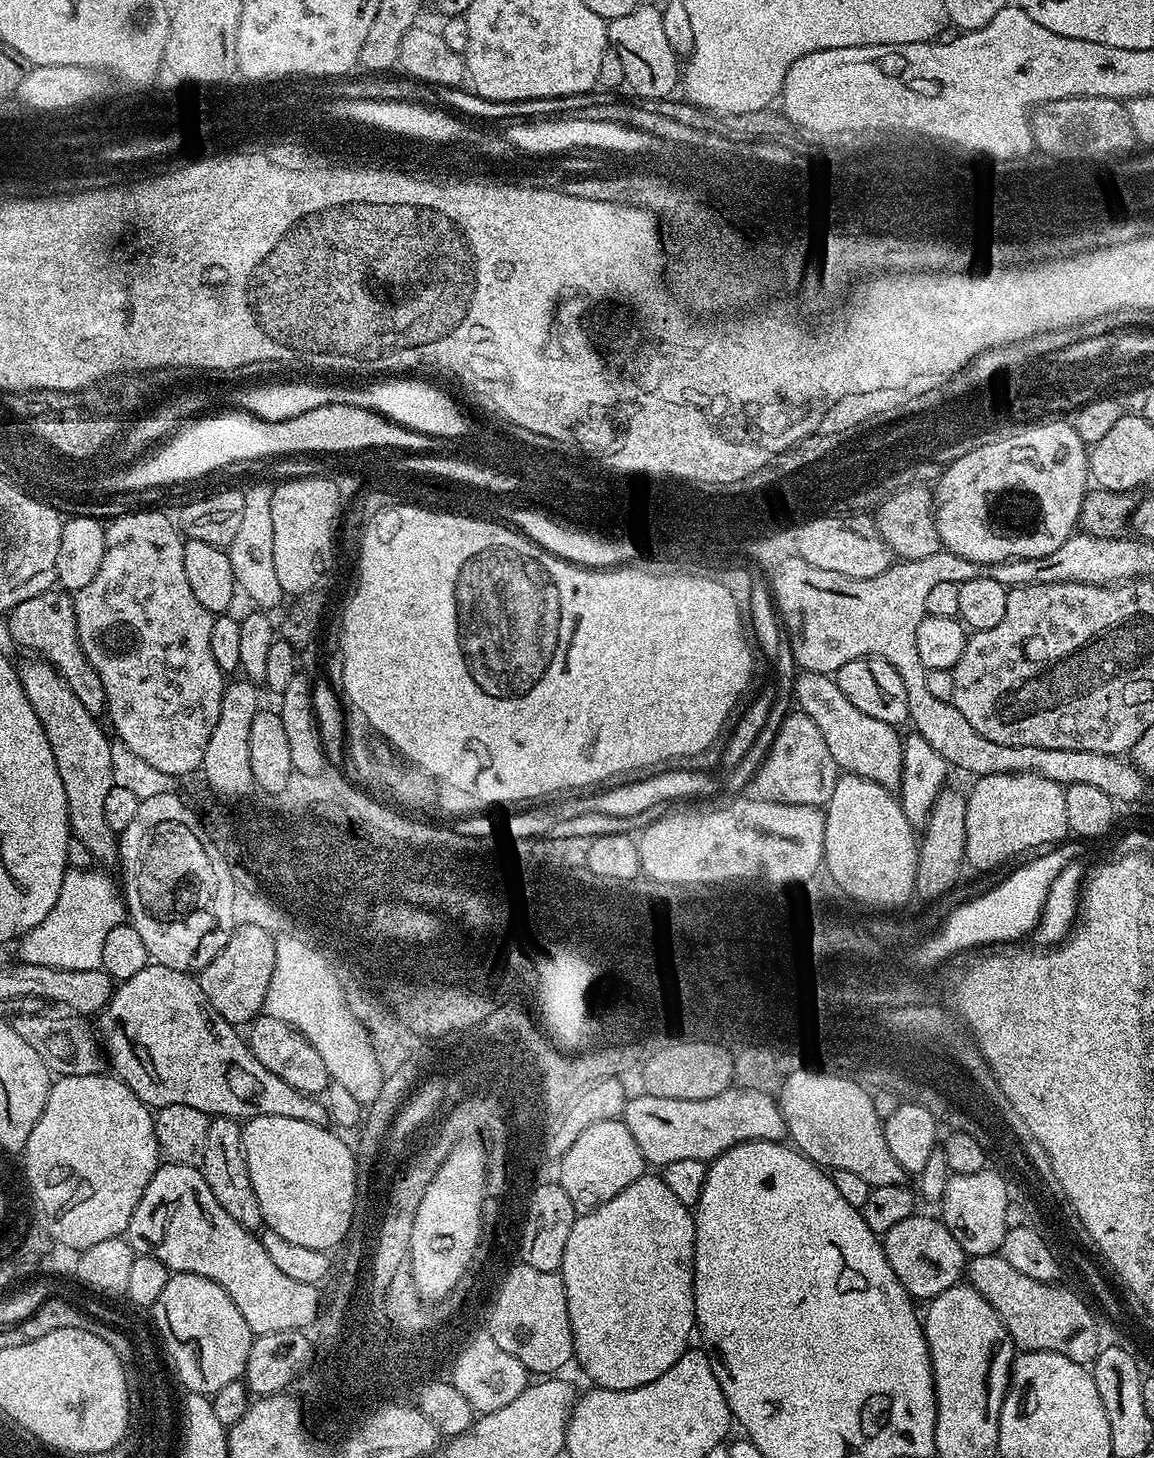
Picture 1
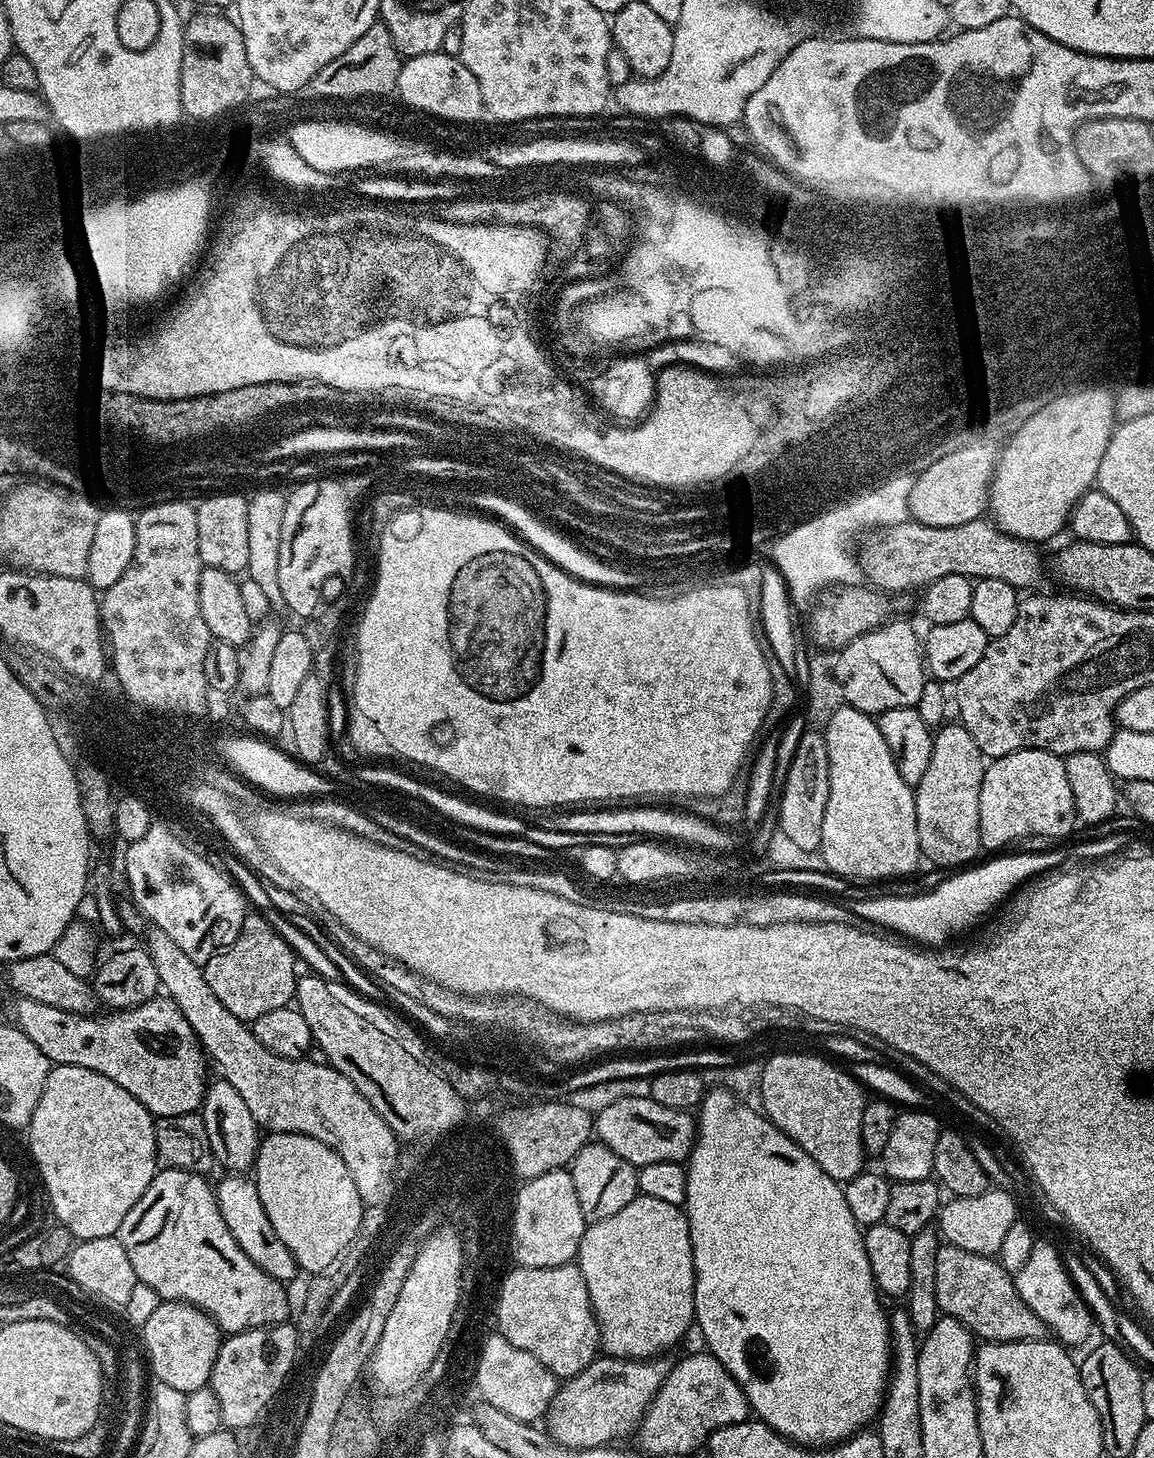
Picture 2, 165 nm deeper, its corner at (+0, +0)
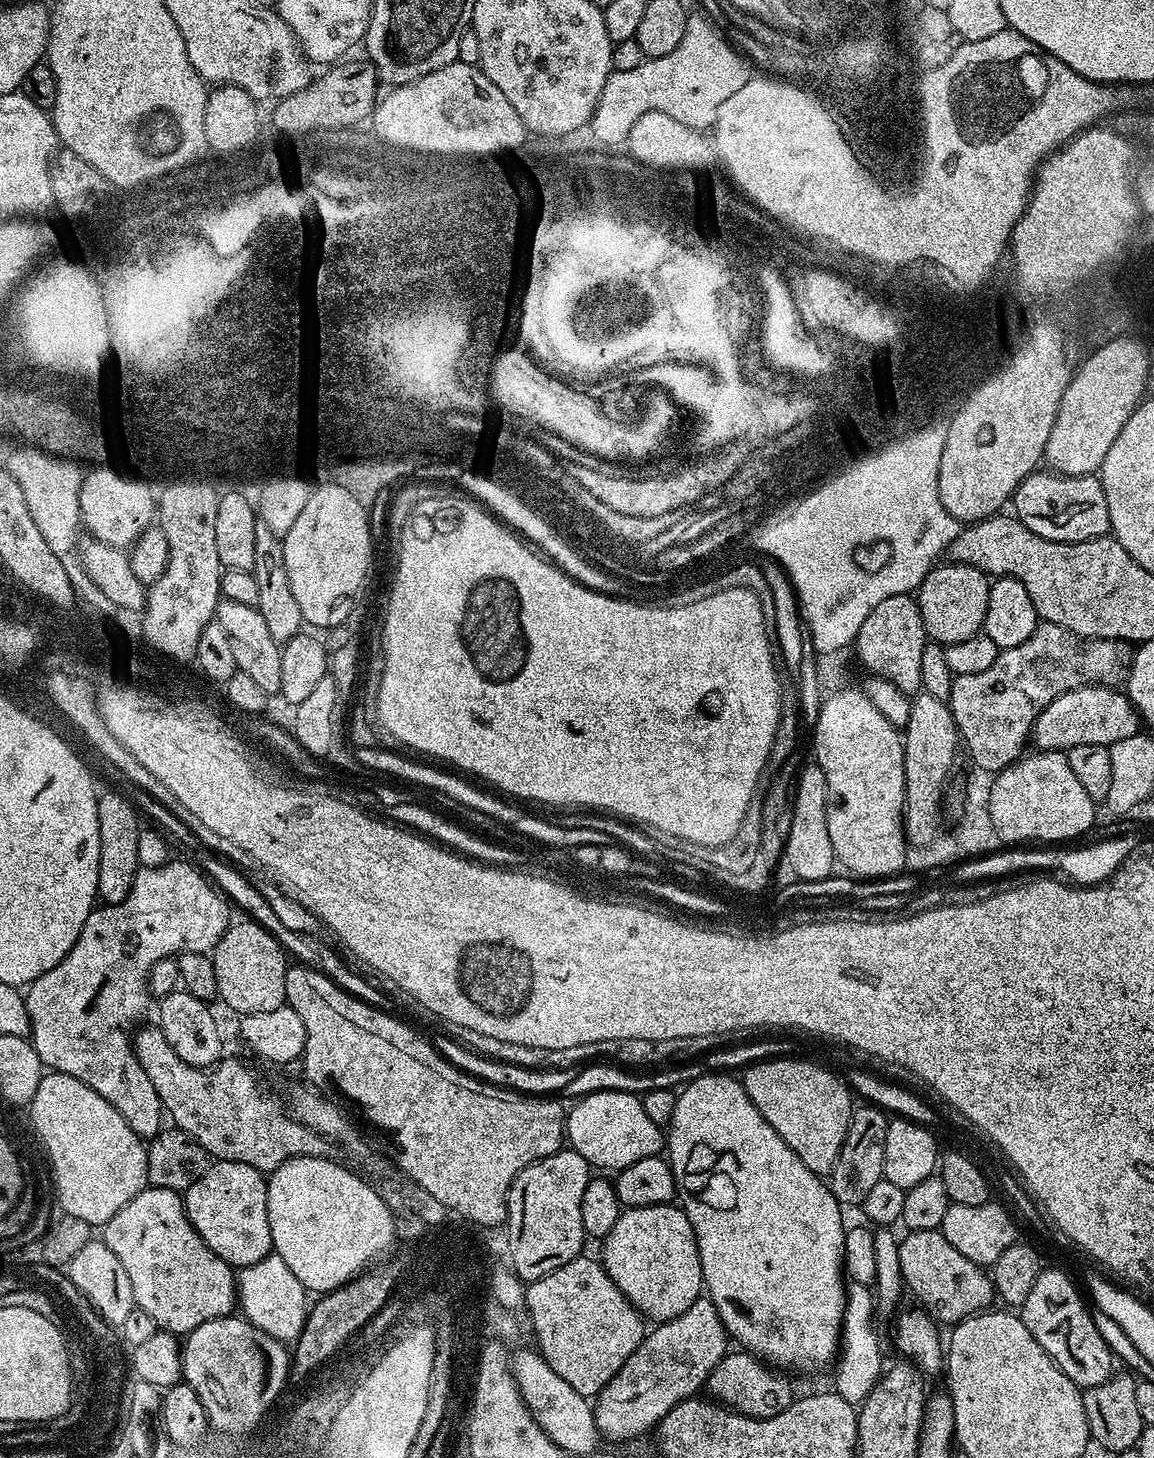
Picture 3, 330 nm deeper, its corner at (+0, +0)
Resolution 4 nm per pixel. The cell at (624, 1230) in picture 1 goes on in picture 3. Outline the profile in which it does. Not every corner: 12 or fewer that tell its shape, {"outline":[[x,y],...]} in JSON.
{"outline":[[675,1203],[624,1208],[604,1269],[645,1321],[701,1299],[694,1230]]}

